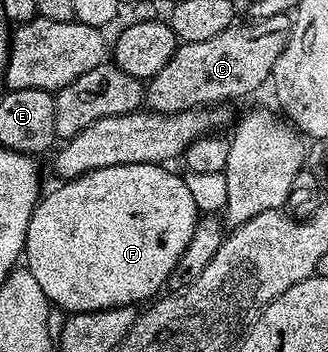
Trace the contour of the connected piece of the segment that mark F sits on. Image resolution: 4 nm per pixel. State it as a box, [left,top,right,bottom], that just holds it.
[22,164,198,314]

